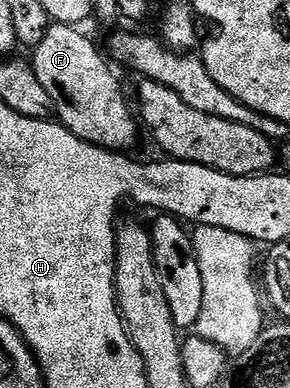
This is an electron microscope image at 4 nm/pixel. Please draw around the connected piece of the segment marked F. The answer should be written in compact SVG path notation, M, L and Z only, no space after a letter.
M53 22L46 30L46 38L31 49L32 69L34 74L38 74L38 82L42 82L46 94L50 94L55 119L70 130L70 134L105 148L109 154L127 153L127 148L136 144L137 121L134 116L132 121L128 113L119 78L112 73L103 54L92 45L91 38L83 36L80 31L79 27L71 24Z

